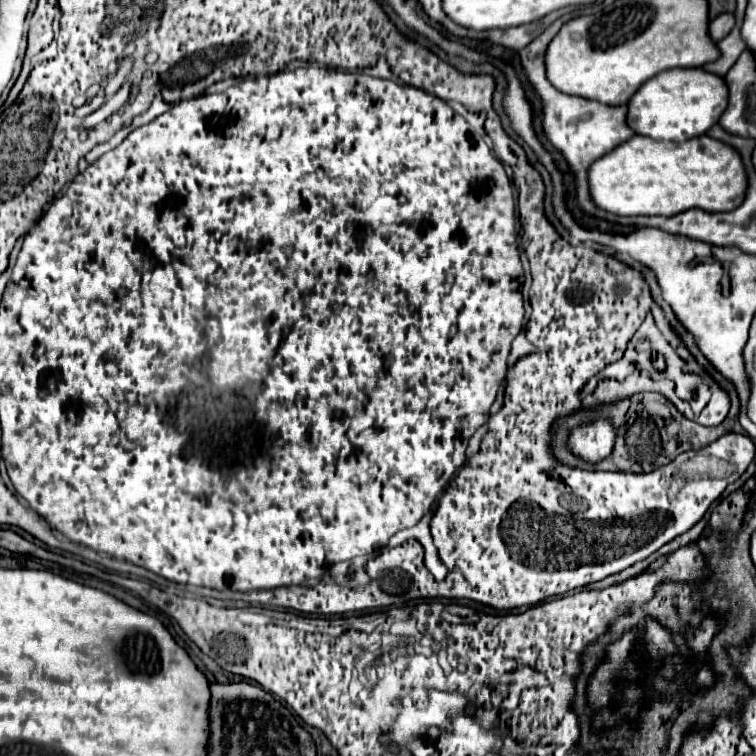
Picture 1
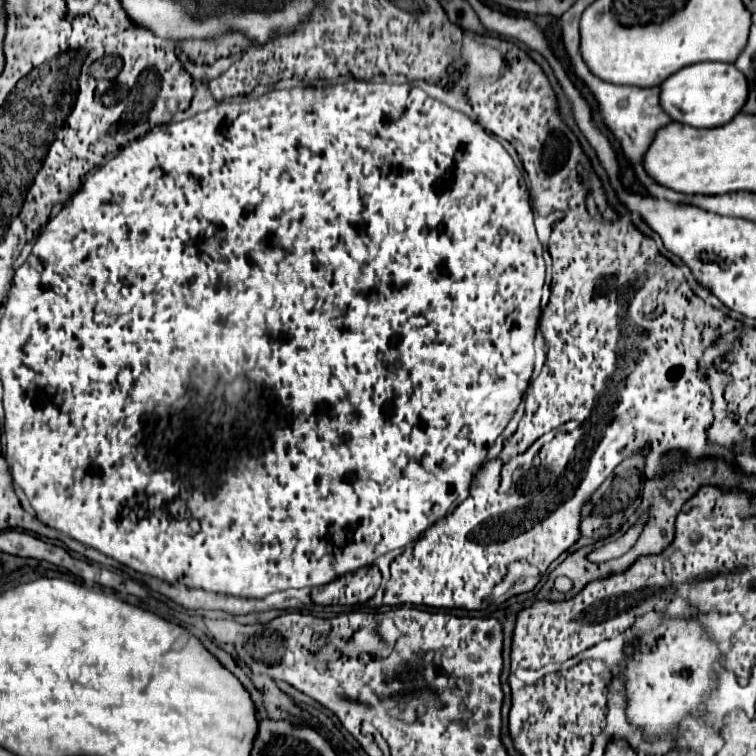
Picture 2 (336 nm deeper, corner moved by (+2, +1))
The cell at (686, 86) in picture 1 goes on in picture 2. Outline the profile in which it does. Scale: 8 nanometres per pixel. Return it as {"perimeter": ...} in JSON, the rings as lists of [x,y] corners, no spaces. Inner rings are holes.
{"perimeter":[[[702,62],[692,64],[668,78],[662,84],[662,106],[672,116],[674,122],[682,122],[696,128],[716,128],[730,122],[744,102],[748,100],[748,82],[744,74],[736,70],[734,64],[720,64],[720,62]]]}

